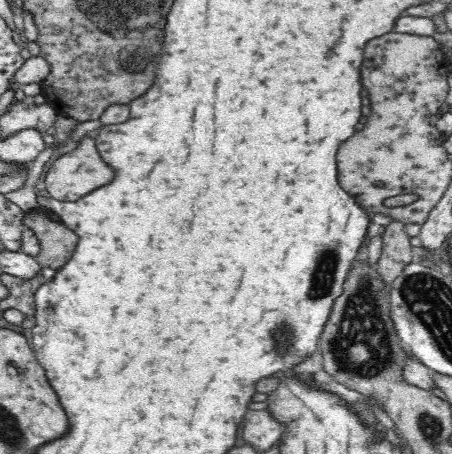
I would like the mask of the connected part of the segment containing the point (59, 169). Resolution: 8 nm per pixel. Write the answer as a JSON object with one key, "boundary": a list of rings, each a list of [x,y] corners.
{"boundary":[[[86,136],[75,149],[63,154],[52,163],[45,175],[45,189],[53,199],[74,202],[111,181],[113,181],[113,169],[101,158],[94,139]]]}

